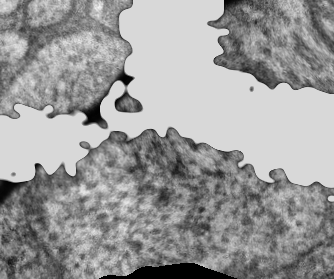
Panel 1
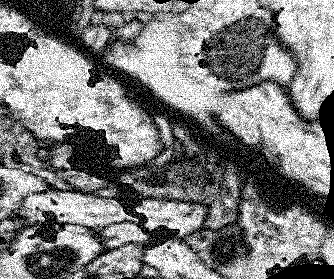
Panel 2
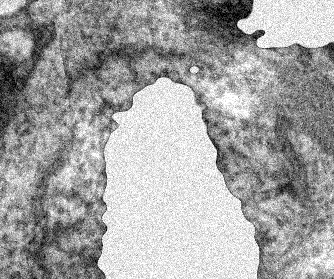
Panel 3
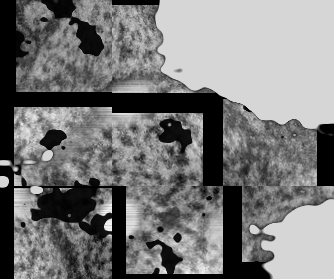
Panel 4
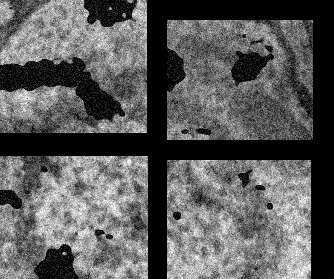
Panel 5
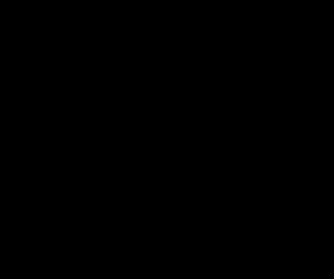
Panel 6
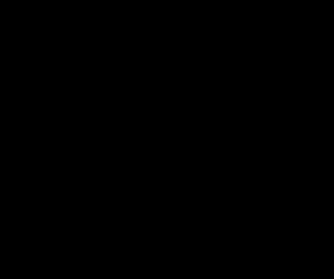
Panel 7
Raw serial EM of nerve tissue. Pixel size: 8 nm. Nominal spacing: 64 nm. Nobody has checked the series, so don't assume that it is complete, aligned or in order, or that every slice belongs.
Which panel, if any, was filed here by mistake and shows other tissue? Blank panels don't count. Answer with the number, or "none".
2

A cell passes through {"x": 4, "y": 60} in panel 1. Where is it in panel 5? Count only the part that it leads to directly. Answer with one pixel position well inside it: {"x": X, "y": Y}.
{"x": 0, "y": 11}

